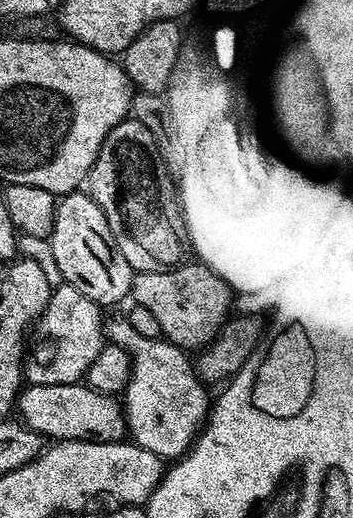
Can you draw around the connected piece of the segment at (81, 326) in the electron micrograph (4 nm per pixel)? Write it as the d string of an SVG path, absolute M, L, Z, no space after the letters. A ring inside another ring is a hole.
M61 284L51 292L50 302L34 322L24 349L24 377L31 385L72 385L86 376L92 359L104 344L103 310L76 287Z

